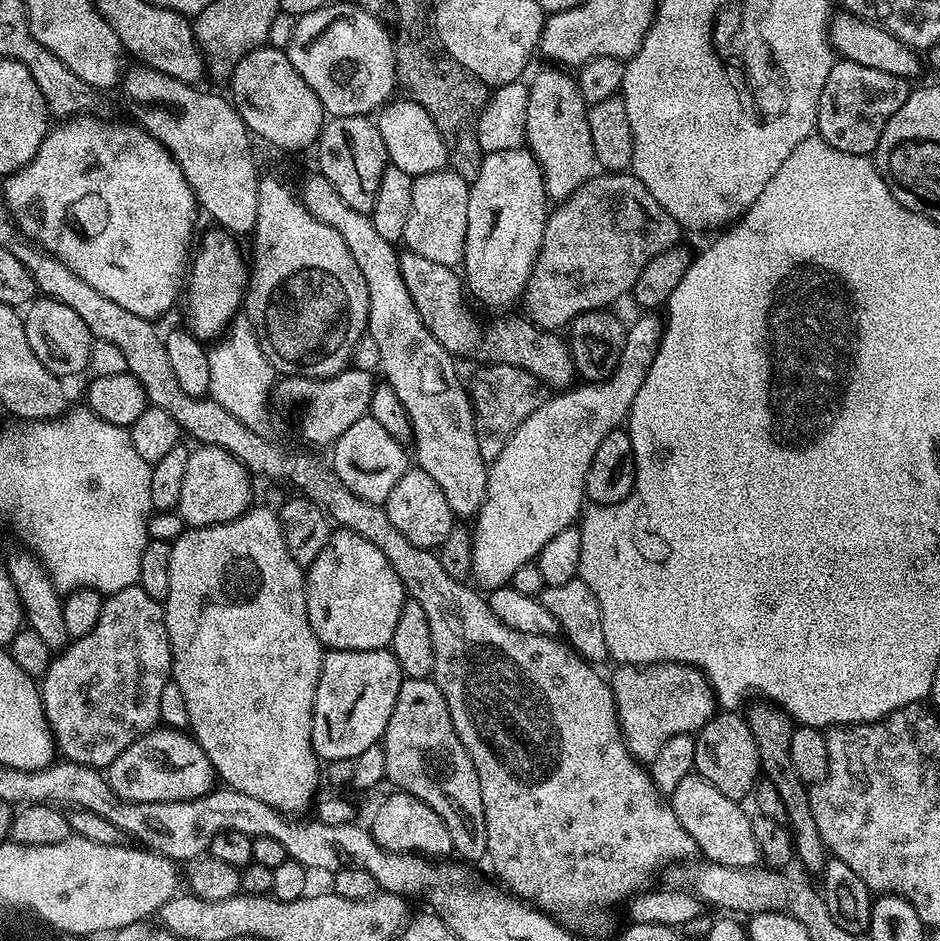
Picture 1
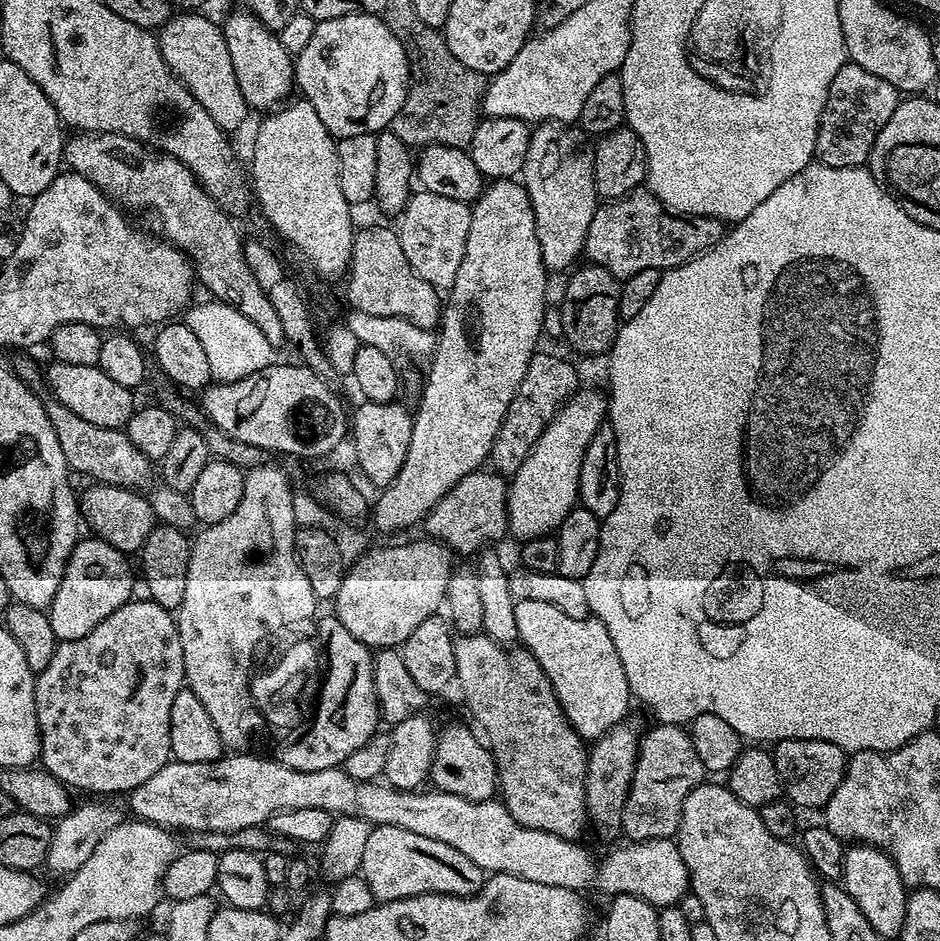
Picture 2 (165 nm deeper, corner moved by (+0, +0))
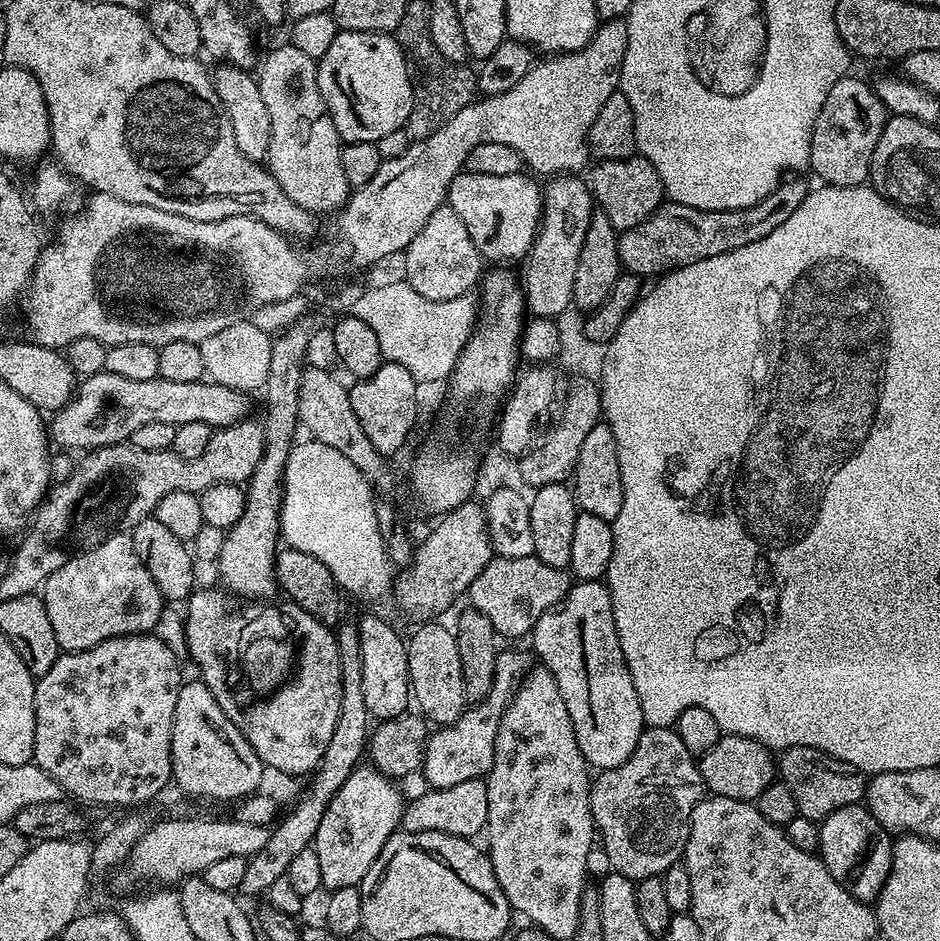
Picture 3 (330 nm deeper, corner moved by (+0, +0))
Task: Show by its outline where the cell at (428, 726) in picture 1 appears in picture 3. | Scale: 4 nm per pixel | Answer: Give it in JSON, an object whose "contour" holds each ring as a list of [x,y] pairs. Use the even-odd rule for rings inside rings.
{"contour":[[[364,616],[356,624],[358,642],[362,650],[362,695],[365,698],[366,710],[373,721],[389,720],[395,716],[405,715],[410,708],[412,683],[408,681],[408,646],[405,637],[396,633],[392,624],[387,624],[380,616]]]}

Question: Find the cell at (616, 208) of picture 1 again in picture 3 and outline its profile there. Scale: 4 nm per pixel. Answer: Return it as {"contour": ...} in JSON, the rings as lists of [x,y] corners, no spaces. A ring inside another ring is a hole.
{"contour":[[[787,180],[777,184],[771,194],[762,198],[762,202],[749,208],[726,210],[725,212],[703,212],[697,208],[671,202],[661,204],[658,210],[654,210],[646,219],[638,222],[638,226],[623,229],[619,233],[618,254],[621,265],[641,278],[656,275],[659,277],[661,274],[683,268],[693,260],[714,258],[714,254],[726,254],[726,250],[738,250],[738,246],[750,246],[750,242],[758,242],[758,238],[766,238],[766,234],[778,230],[778,226],[782,226],[782,222],[786,222],[786,218],[790,218],[790,214],[794,214],[794,210],[798,210],[798,206],[802,206],[802,202],[808,197],[810,184],[804,180]]]}

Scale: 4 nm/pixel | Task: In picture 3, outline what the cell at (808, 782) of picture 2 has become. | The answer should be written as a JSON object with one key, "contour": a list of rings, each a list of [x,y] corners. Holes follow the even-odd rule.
{"contour":[[[794,746],[783,749],[778,756],[778,776],[783,784],[790,786],[790,790],[794,793],[797,813],[817,822],[834,814],[834,810],[842,810],[842,806],[861,803],[866,796],[865,773],[850,766],[850,762],[842,762],[842,758],[834,758],[828,752],[810,746]]]}

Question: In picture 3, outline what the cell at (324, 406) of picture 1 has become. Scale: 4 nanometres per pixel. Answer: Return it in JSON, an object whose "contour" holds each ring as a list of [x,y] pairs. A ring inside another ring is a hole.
{"contour":[[[103,371],[83,377],[67,406],[50,420],[50,440],[64,450],[91,450],[131,441],[134,430],[149,422],[206,422],[215,430],[238,424],[249,415],[249,393],[211,382],[166,382],[159,378],[137,382]]]}

